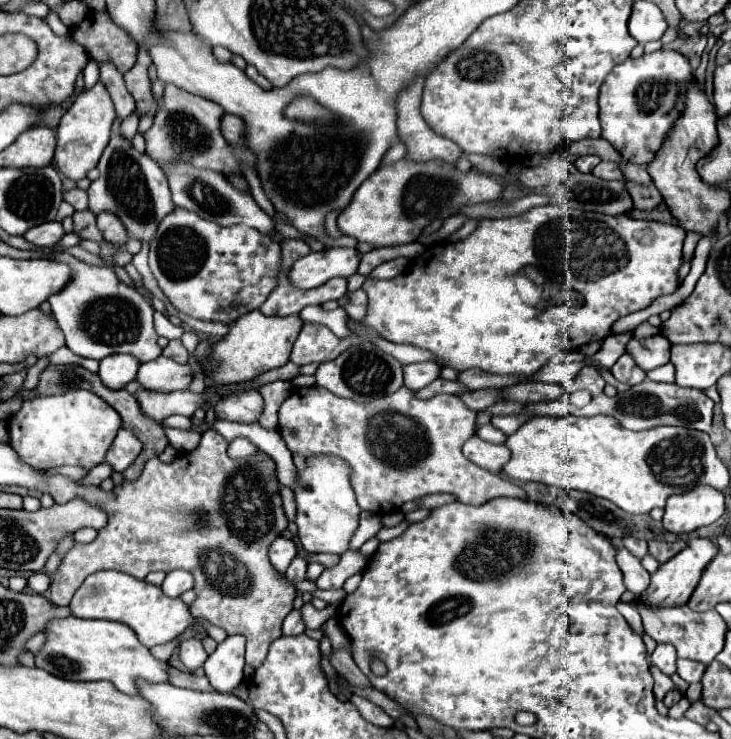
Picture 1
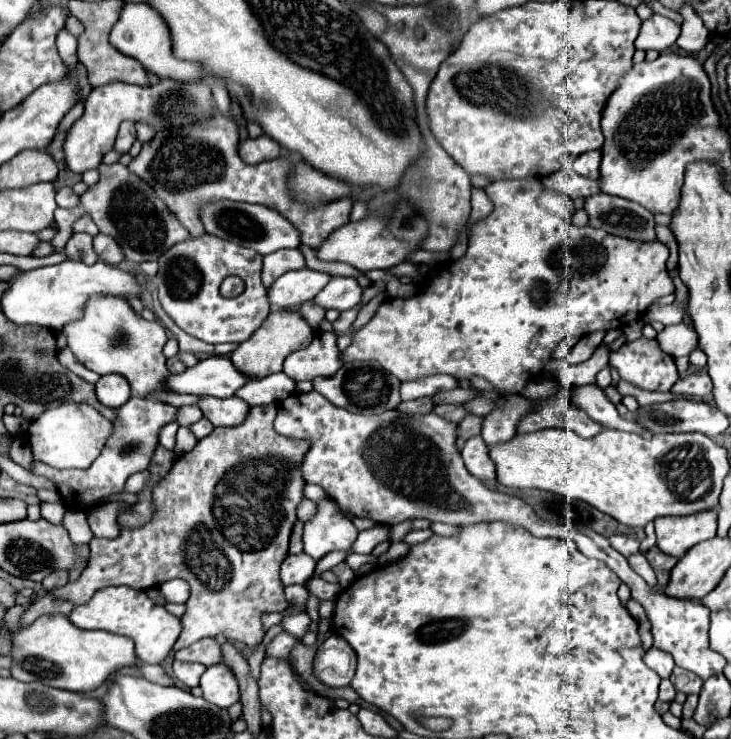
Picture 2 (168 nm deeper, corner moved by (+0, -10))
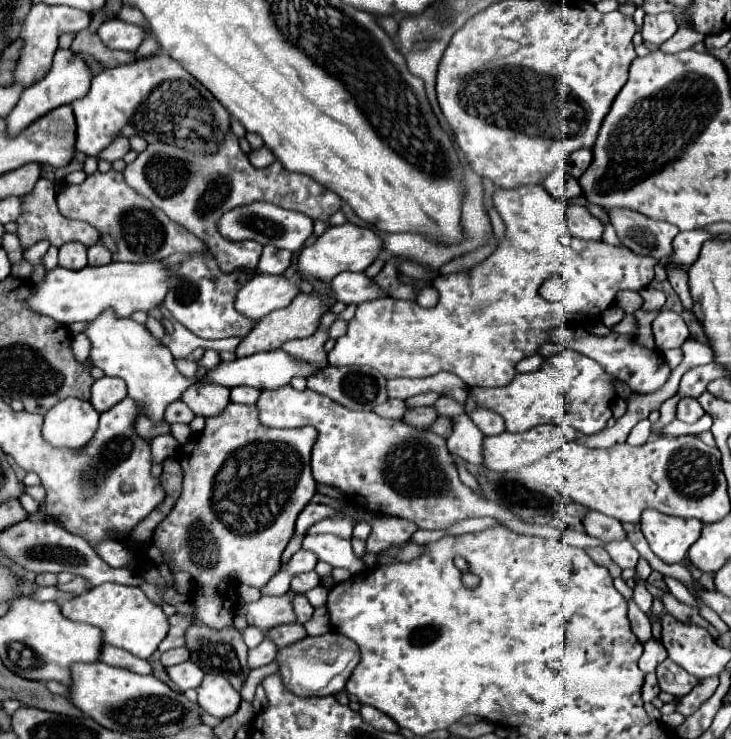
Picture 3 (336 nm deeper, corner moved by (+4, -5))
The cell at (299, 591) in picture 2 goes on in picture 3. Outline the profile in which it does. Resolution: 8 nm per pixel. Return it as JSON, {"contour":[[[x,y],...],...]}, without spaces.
{"contour":[[[297,594],[295,600],[293,600],[293,606],[295,606],[295,614],[297,614],[297,622],[299,624],[305,624],[311,616],[313,616],[313,606],[309,604],[309,600],[303,596],[303,594]]]}

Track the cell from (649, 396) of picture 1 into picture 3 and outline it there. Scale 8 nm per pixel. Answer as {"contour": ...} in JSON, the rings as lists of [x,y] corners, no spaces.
{"contour":[[[681,398],[677,404],[677,418],[681,422],[693,424],[697,422],[701,416],[705,414],[705,410],[699,406],[699,402],[695,398]]]}

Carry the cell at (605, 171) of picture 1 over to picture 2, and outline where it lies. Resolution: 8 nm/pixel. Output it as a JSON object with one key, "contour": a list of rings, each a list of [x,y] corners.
{"contour":[[[561,169],[553,175],[547,175],[541,179],[541,183],[549,189],[557,189],[561,193],[565,193],[569,199],[577,199],[577,197],[589,197],[589,195],[595,195],[599,193],[599,181],[593,181],[593,179],[583,179],[581,175],[577,175],[575,171],[567,171],[567,169]]]}

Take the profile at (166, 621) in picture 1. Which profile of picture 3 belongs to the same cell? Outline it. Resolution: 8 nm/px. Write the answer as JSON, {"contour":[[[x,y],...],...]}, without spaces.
{"contour":[[[101,584],[97,588],[87,590],[85,594],[75,596],[69,602],[63,602],[61,612],[69,620],[85,622],[85,624],[101,628],[103,642],[123,648],[135,654],[137,658],[149,658],[157,650],[157,646],[161,644],[161,640],[165,638],[169,630],[167,616],[163,614],[161,606],[151,602],[141,588],[133,588],[133,586]]]}

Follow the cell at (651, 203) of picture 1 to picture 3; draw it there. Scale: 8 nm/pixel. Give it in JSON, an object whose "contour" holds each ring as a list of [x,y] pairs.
{"contour":[[[673,270],[673,272],[669,272],[667,276],[669,276],[669,282],[671,282],[673,290],[679,294],[683,306],[685,306],[687,310],[691,310],[691,308],[693,308],[693,298],[691,298],[691,294],[689,294],[689,276],[687,276],[685,272],[681,272],[681,270]]]}

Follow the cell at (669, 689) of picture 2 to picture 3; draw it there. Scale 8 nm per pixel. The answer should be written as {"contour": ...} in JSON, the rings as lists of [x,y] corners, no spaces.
{"contour":[[[645,674],[645,682],[641,686],[641,698],[643,698],[643,702],[651,702],[657,694],[659,694],[659,690],[657,690],[655,676],[653,674]]]}

